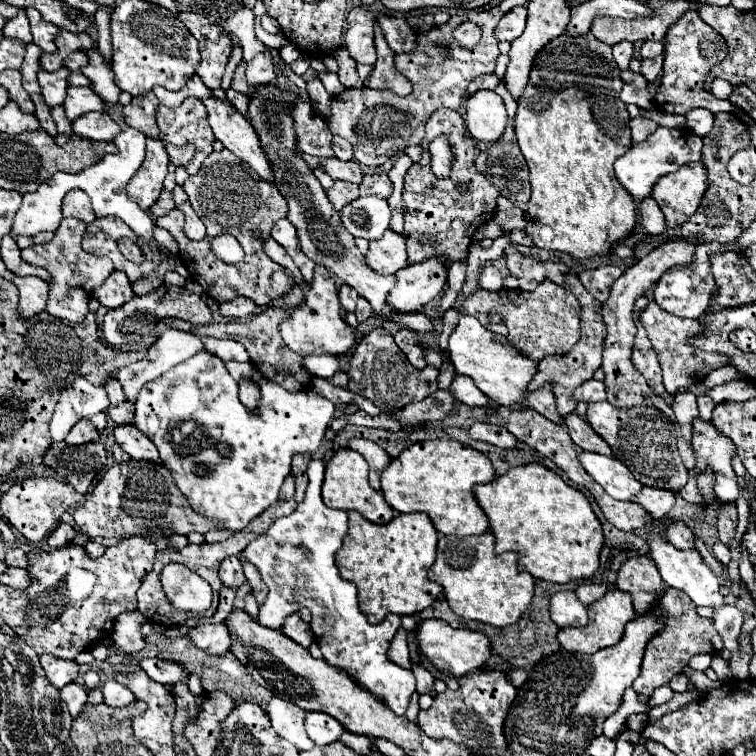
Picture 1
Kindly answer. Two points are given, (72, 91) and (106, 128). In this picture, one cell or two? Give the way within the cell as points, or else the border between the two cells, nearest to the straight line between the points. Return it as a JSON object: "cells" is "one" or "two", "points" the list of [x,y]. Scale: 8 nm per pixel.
{"cells":"two","points":[[72,121],[75,121],[77,118],[79,118],[79,116],[83,116],[83,114],[87,114],[87,112],[106,112]]}

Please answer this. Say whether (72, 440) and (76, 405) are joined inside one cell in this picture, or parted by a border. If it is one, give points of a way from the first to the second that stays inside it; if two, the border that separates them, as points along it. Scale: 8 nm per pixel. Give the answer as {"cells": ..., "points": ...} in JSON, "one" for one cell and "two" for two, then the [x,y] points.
{"cells":"two","points":[[65,441],[71,433],[73,426],[79,420],[90,418],[101,412],[106,413]]}

